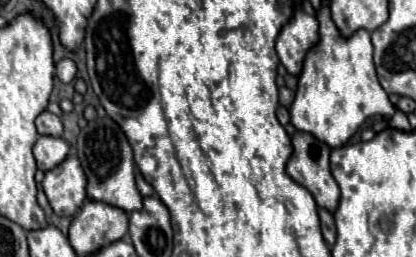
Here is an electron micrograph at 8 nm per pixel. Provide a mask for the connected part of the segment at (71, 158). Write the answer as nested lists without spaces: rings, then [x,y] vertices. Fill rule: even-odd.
[[[69,153],[67,159],[47,171],[43,179],[43,191],[49,205],[61,217],[69,217],[81,207],[85,201],[85,185],[87,179],[75,153]]]

